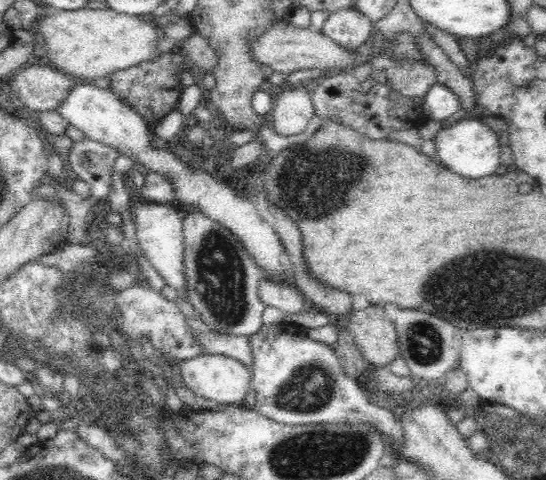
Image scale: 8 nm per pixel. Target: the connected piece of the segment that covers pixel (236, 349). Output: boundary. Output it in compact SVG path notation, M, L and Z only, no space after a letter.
M187 318L187 325L194 329L196 340L207 354L225 355L237 359L247 369L252 371L252 353L249 335L235 335L233 333L219 333L207 327L202 320Z

